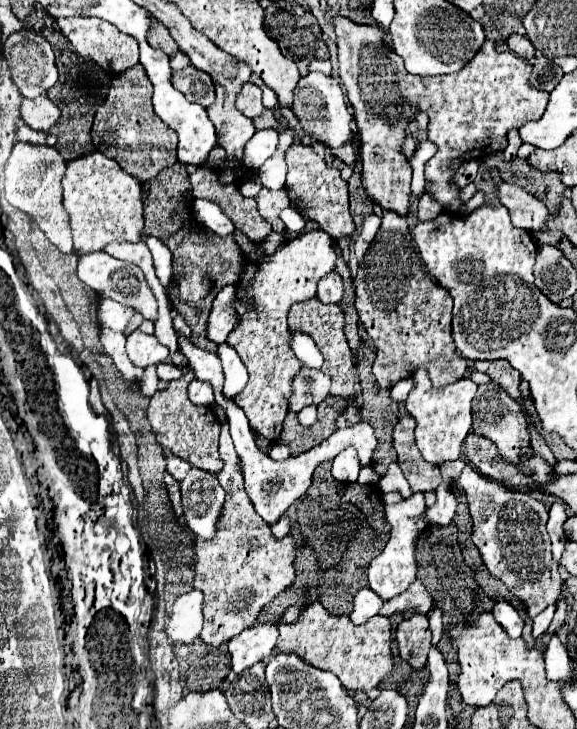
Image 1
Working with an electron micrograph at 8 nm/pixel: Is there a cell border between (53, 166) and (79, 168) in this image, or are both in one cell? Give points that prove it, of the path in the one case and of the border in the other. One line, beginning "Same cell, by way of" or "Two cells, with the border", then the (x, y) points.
Two cells, with the border (67, 158), (66, 172), (62, 179), (62, 203), (69, 215), (73, 248)

